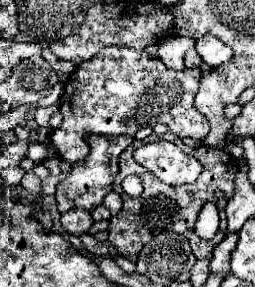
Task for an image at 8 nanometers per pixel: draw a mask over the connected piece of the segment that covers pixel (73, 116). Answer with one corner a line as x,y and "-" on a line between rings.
108,46
98,56
90,58
88,62
80,64
66,80
64,94
60,98
60,112
64,116
62,126
52,132
50,140
58,148
60,158
68,160
70,164
76,164
86,158
88,134
102,134
102,136
120,136
128,134
134,136
140,128
154,126
158,122
166,124
168,130
178,138
194,138
204,140
210,132
208,120
194,108
194,96
198,92
200,84
200,68
184,68
180,72
170,70
164,66
162,60
154,60
152,54
146,50
134,50
134,48
122,48
122,46

